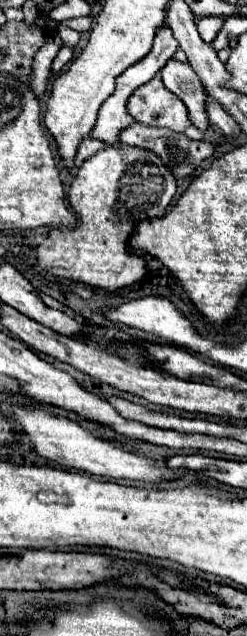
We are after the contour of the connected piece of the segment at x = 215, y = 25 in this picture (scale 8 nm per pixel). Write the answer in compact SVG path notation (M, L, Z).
M209 16L209 18L201 18L197 22L197 30L201 34L201 38L205 42L213 42L213 38L217 36L217 32L223 28L223 18L217 18L217 16Z

